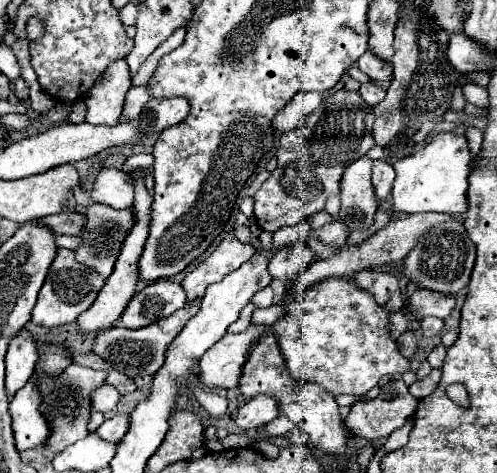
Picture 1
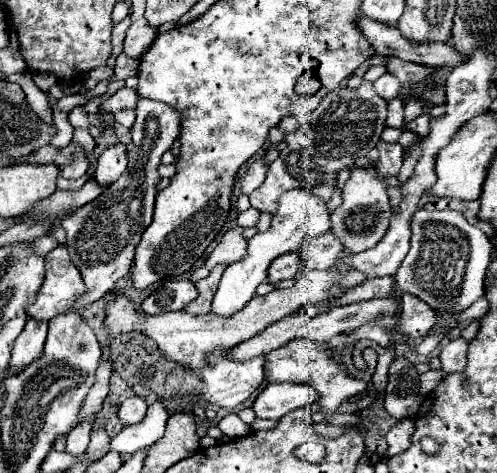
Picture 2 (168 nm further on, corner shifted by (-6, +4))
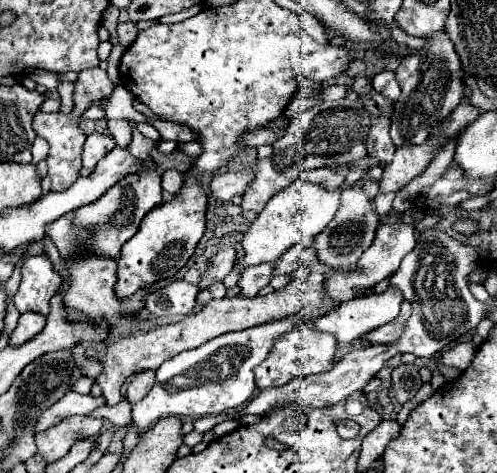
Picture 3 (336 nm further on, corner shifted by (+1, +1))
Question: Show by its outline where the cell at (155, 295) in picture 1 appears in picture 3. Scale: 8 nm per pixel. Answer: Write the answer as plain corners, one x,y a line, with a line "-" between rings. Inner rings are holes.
175,281
147,295
147,311
153,317
183,317
193,311
199,289
187,281

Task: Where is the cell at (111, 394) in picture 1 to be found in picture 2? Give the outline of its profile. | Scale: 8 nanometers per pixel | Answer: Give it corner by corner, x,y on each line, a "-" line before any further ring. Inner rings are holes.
84,420
80,422
68,436
66,436
66,452
70,454
80,454
88,448
90,442
90,432
92,432
94,420

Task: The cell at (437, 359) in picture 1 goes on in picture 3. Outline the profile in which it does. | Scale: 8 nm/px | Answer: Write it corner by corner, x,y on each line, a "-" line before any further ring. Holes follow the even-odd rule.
457,343
455,347
451,347
449,351
445,351
441,355
441,363
465,371
471,365
473,355
475,355
475,345
473,343

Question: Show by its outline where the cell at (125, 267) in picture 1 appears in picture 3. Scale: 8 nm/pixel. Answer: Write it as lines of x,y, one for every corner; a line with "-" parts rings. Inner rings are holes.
169,169
161,177
162,188
167,189
170,193
179,193
181,187
183,187
183,181
185,181
185,177
177,169

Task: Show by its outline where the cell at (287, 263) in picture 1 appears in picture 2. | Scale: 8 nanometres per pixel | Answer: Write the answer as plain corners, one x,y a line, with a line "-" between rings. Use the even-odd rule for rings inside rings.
298,252
278,256
268,268
268,280
278,282
278,280
294,278
298,274
298,268
300,268
300,254

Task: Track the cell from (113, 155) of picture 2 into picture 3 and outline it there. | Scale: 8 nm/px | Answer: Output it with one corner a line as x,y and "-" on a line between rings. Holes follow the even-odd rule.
91,133
83,145
83,167
87,169
95,169
97,161
101,157
105,157
111,149
115,147
115,141
111,135
103,135
103,133

